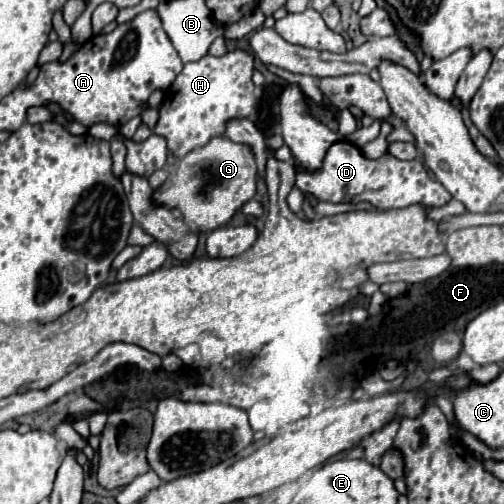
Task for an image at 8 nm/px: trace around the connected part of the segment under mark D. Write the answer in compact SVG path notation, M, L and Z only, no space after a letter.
M338 141L330 147L324 165L308 173L304 167L296 167L296 187L302 193L310 193L318 197L320 201L332 201L332 203L358 203L358 201L370 201L376 209L402 209L410 205L422 205L422 207L442 207L446 205L452 195L436 181L432 175L428 175L428 169L420 159L414 161L400 161L392 155L380 157L376 161L366 159L358 147Z

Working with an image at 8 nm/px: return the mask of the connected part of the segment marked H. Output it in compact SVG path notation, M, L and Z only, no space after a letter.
M242 49L226 51L222 57L204 55L200 61L186 63L176 81L164 91L154 133L168 141L168 151L174 157L184 157L184 153L206 145L212 137L224 135L228 121L254 117L258 113L258 99L252 73L254 55Z

